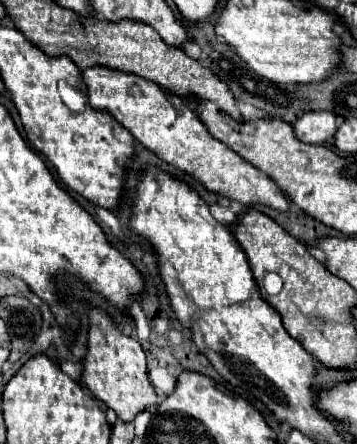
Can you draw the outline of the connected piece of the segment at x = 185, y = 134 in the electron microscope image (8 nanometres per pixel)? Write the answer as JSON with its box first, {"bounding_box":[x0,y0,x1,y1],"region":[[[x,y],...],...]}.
{"bounding_box":[82,67,290,213],"region":[[[90,67],[82,71],[82,79],[88,87],[88,101],[96,111],[112,115],[146,149],[156,153],[162,161],[188,173],[210,193],[236,199],[246,207],[260,203],[280,213],[290,211],[286,193],[266,173],[258,171],[248,161],[242,161],[242,157],[238,157],[238,153],[234,153],[228,145],[214,139],[198,115],[180,97],[162,93],[158,85],[148,83],[142,77],[106,67]]]}

